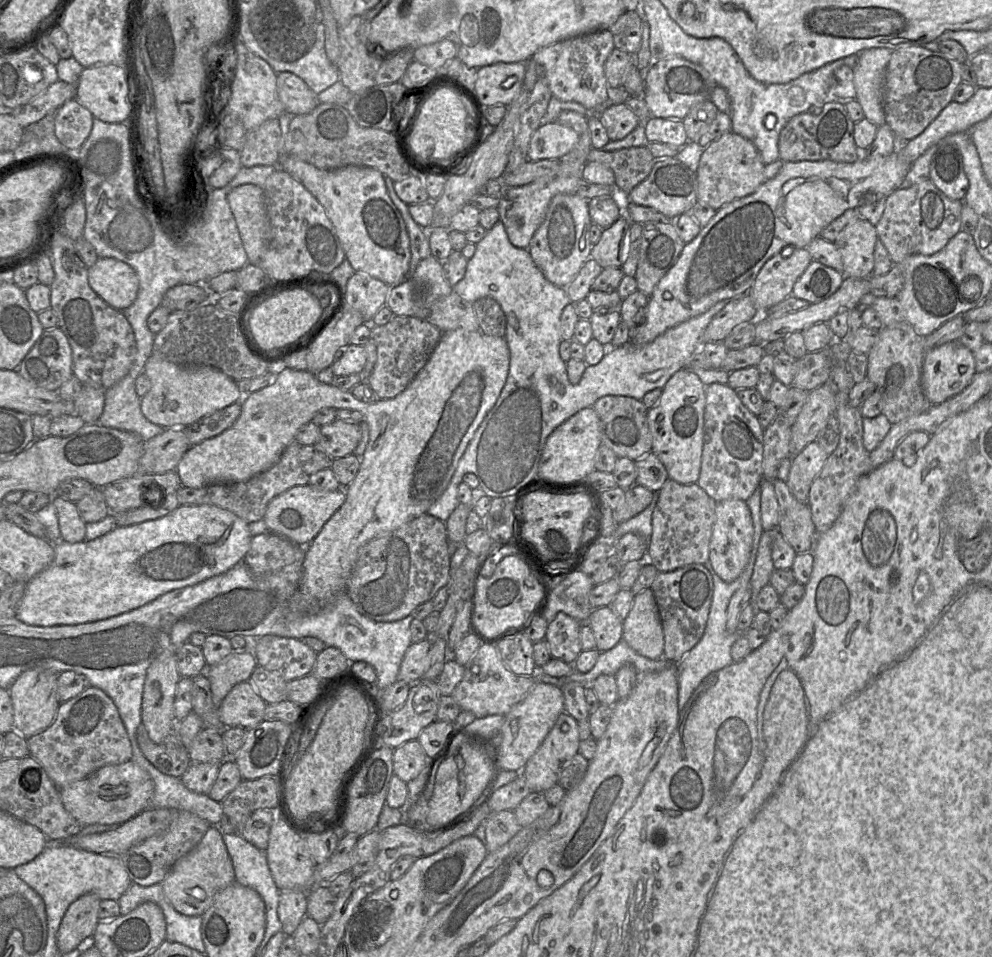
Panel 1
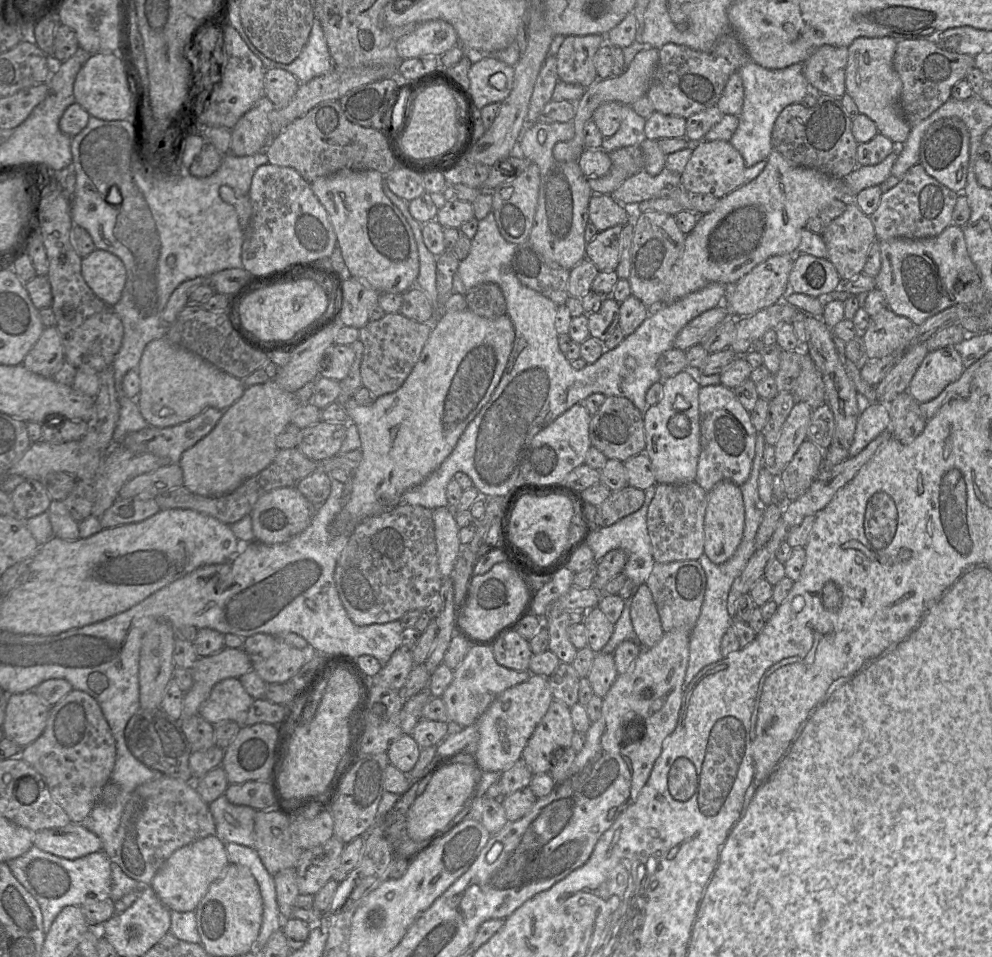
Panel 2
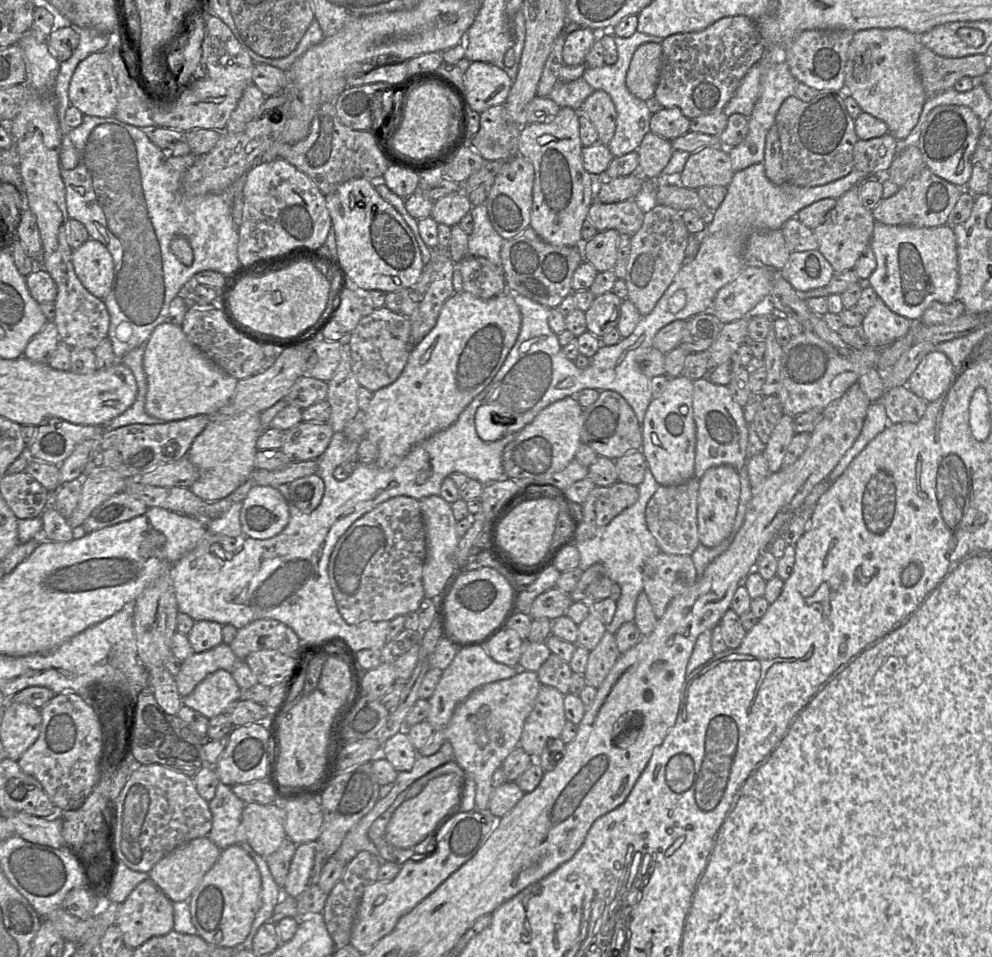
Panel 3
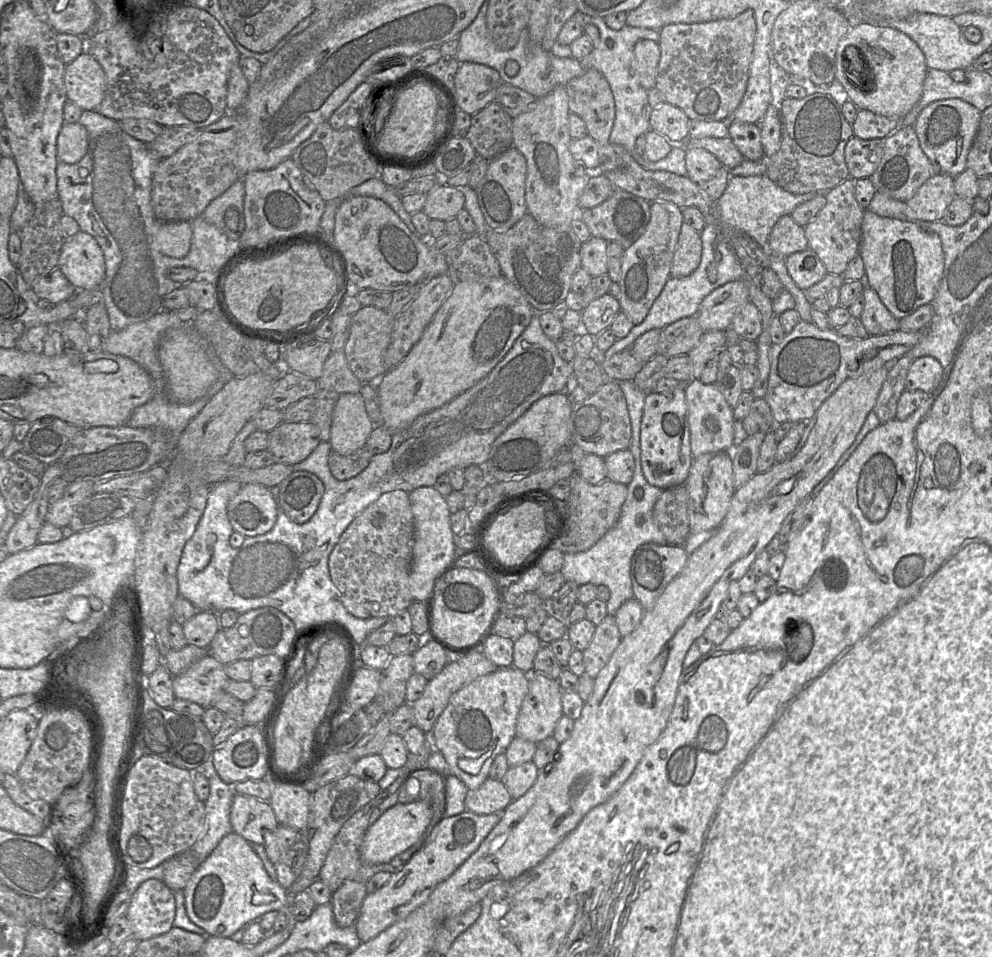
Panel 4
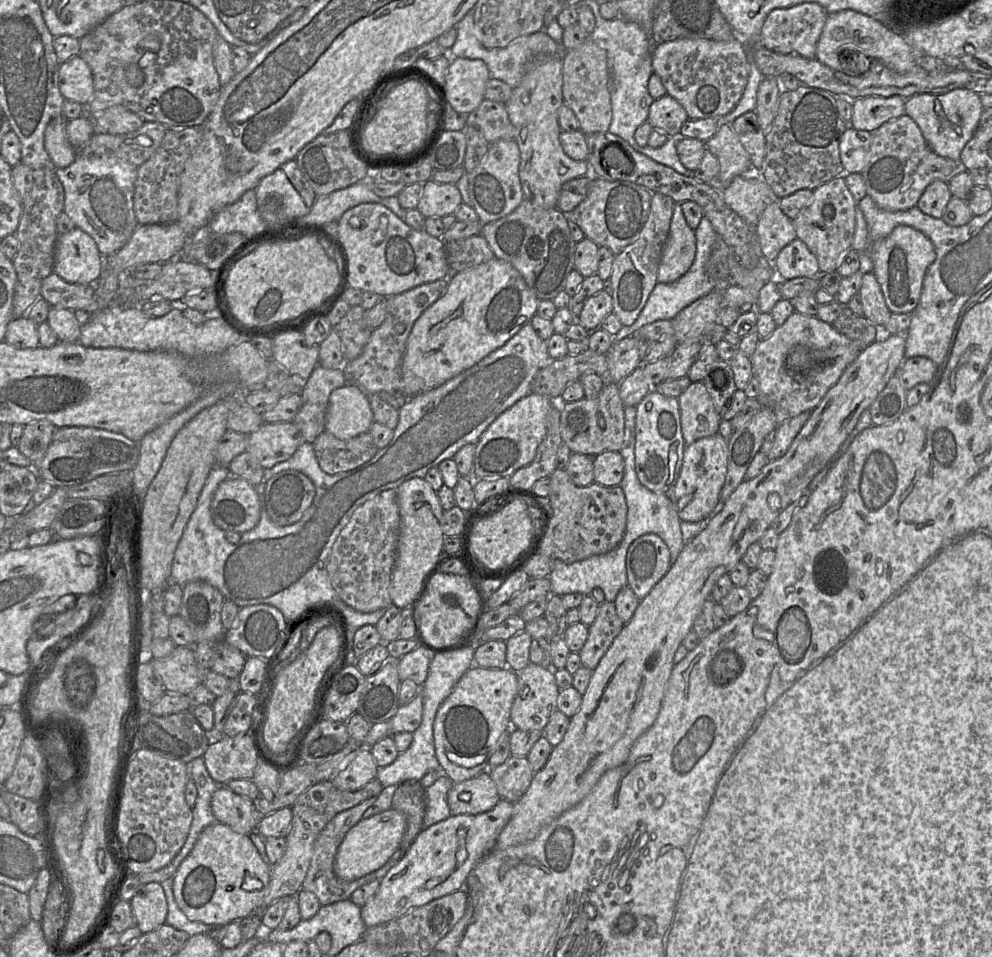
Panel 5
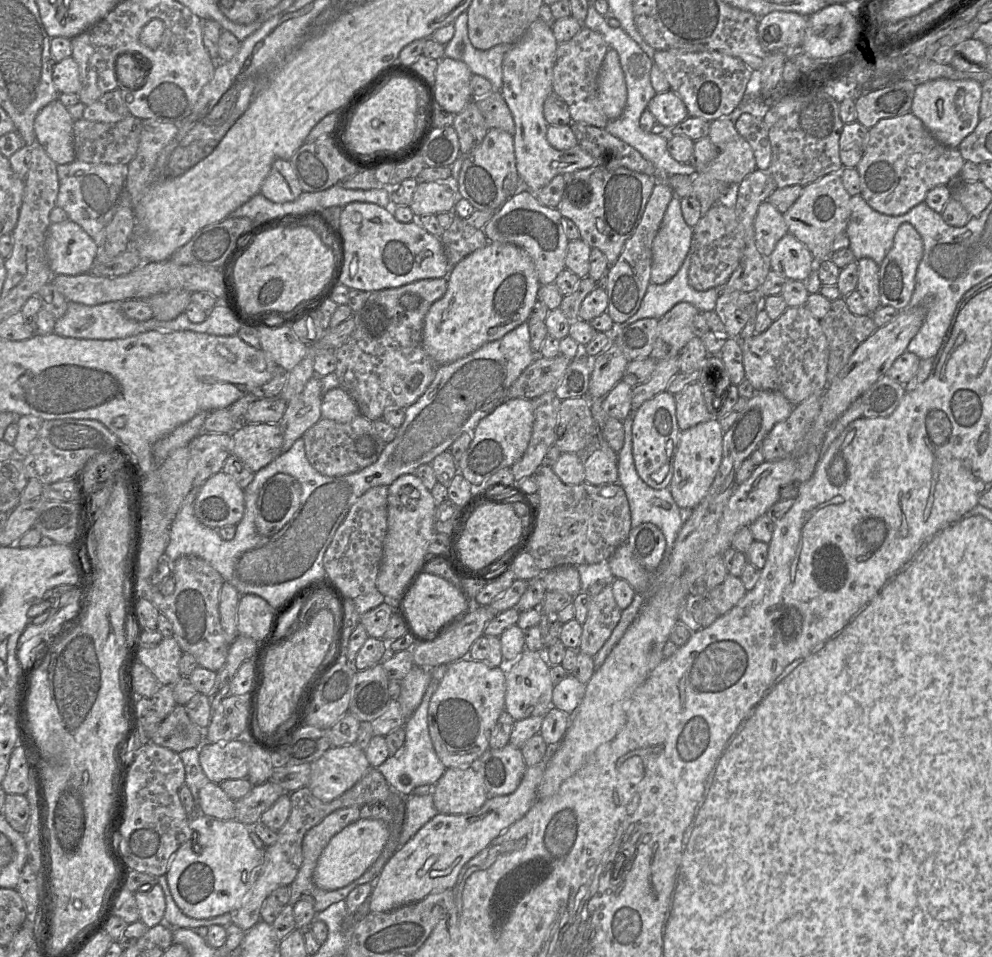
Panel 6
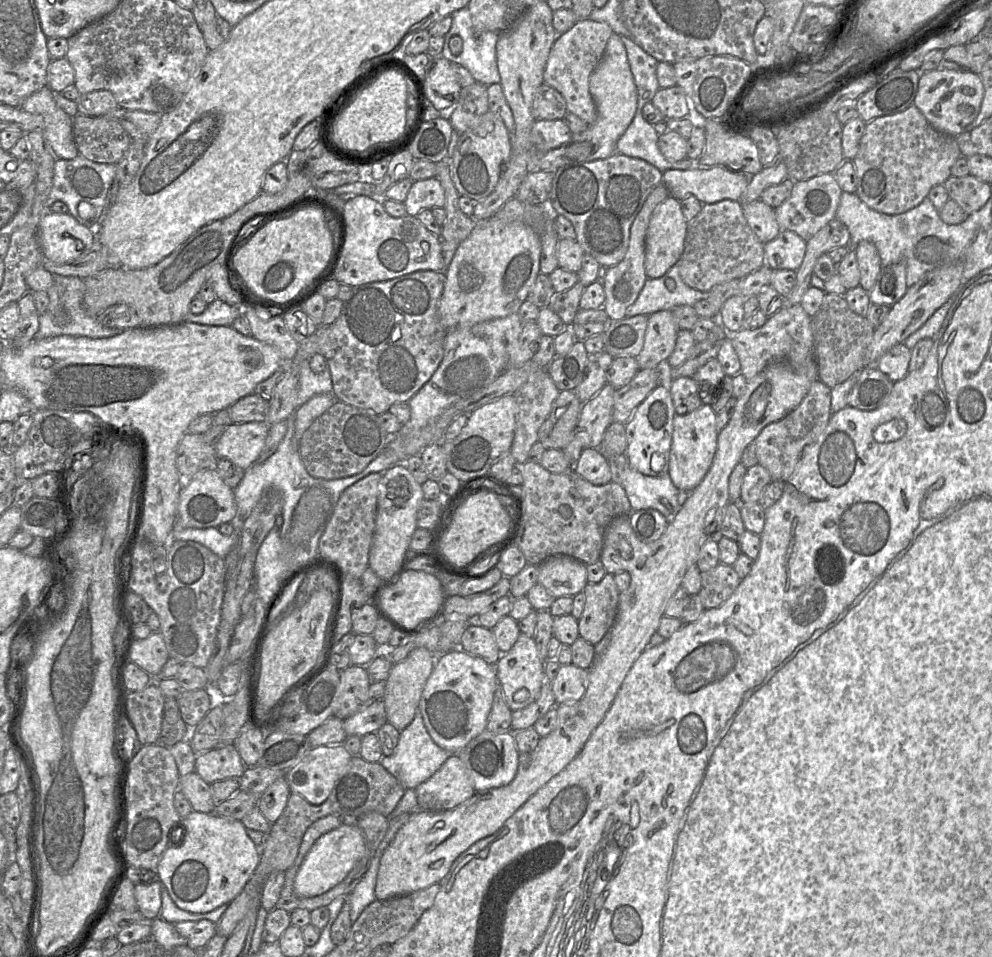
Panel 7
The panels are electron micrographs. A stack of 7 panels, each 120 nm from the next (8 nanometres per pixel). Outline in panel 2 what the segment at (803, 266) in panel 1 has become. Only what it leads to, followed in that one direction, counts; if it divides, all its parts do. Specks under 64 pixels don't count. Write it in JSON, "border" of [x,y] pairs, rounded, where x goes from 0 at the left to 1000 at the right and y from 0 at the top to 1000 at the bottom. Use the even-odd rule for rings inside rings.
{"border":[[[801,266],[778,268],[759,280],[754,286],[737,299],[733,299],[730,316],[736,330],[756,330],[765,324],[778,320],[790,312],[795,303],[795,286]]]}

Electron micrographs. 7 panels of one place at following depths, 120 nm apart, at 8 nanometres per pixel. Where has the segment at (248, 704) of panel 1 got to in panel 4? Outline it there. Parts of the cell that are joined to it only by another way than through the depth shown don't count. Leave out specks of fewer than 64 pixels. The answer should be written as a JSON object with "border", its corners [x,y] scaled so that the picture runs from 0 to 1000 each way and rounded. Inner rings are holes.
{"border":[[[208,684],[186,702],[173,707],[176,728],[210,740],[220,724],[227,723],[231,707],[226,694]]]}

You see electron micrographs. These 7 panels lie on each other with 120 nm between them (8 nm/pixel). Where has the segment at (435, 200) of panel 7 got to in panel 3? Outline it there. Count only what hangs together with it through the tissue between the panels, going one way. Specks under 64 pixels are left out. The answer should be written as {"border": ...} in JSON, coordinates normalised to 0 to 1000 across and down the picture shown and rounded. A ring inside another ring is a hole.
{"border":[[[467,200],[450,204],[438,211],[434,226],[441,234],[453,237],[463,234],[465,229],[474,223],[477,215]]]}

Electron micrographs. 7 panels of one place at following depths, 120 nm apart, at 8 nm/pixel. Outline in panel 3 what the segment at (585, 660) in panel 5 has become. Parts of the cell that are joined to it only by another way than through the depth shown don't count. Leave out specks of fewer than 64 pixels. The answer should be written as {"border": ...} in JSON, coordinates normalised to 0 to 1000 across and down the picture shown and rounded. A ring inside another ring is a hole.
{"border":[[[611,659],[601,677],[594,681],[591,701],[588,704],[592,716],[602,720],[624,685],[620,664]]]}

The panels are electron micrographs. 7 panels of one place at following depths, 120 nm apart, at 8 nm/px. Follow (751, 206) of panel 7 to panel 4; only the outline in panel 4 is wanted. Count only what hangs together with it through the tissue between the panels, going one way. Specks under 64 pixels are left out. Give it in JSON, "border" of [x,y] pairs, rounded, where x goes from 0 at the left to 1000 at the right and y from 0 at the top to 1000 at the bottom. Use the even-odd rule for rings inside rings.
{"border":[[[788,224],[777,237],[772,259],[776,265],[793,265],[815,258],[810,237],[801,232],[795,224]]]}

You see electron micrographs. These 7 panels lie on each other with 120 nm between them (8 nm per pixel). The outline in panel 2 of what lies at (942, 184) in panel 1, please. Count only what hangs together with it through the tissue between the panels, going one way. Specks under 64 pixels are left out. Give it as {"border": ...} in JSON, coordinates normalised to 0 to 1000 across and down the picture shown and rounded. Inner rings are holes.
{"border":[[[951,123],[933,136],[927,150],[927,170],[935,183],[967,203],[974,194],[977,155],[978,141],[972,127],[966,123]]]}

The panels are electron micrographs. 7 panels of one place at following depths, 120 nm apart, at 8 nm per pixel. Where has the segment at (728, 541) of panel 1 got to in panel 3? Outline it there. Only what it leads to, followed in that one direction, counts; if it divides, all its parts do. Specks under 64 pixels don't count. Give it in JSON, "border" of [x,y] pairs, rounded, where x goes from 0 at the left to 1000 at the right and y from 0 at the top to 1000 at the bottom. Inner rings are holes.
{"border":[[[735,486],[715,489],[705,501],[703,546],[705,565],[714,573],[738,563],[739,549],[746,522],[746,499],[744,491]]]}

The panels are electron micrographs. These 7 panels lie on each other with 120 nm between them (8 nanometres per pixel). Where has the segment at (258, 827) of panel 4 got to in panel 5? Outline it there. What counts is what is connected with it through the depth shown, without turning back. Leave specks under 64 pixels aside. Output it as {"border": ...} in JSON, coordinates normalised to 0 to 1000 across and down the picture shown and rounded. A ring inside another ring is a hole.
{"border":[[[228,821],[215,829],[213,843],[218,858],[242,871],[252,873],[266,853],[254,836],[240,831]]]}

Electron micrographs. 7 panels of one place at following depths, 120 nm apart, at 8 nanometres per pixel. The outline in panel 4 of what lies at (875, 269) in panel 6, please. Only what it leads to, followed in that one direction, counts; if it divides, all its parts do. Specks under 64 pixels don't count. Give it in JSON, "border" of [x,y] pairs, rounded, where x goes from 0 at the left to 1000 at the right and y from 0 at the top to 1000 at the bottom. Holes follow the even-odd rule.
{"border":[[[872,298],[869,306],[871,322],[867,333],[875,350],[889,350],[904,346],[906,334],[896,326],[882,303]]]}

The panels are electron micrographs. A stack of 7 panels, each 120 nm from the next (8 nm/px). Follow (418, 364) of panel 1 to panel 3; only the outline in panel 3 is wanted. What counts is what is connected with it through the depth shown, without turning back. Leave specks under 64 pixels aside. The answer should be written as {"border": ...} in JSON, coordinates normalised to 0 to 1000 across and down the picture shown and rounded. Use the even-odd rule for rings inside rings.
{"border":[[[389,321],[366,330],[350,351],[354,366],[355,387],[363,403],[378,410],[396,400],[406,388],[413,368],[414,335]]]}

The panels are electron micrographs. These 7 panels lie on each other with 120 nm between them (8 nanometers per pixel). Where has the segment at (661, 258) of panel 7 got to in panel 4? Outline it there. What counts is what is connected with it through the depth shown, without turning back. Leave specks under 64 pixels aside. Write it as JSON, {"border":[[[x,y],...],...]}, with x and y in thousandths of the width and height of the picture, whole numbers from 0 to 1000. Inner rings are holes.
{"border":[[[688,228],[677,263],[675,289],[686,290],[697,286],[706,271],[707,254],[704,241]]]}

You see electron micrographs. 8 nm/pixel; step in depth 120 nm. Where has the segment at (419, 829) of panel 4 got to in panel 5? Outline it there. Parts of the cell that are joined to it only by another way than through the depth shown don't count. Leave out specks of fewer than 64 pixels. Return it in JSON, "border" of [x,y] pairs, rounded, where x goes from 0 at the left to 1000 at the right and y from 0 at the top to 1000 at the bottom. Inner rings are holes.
{"border":[[[396,844],[365,855],[350,869],[340,888],[336,906],[339,915],[354,921],[385,906],[402,886],[408,865],[408,853]]]}

